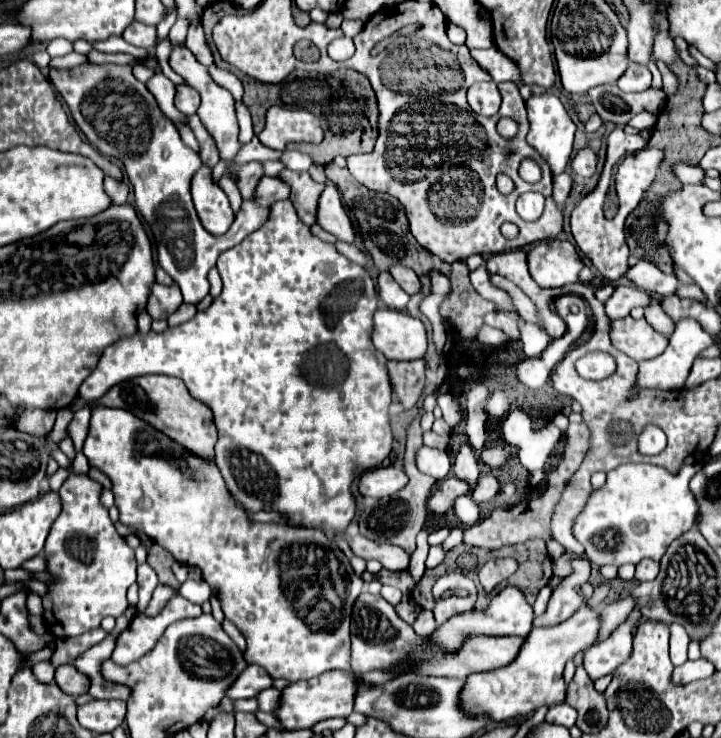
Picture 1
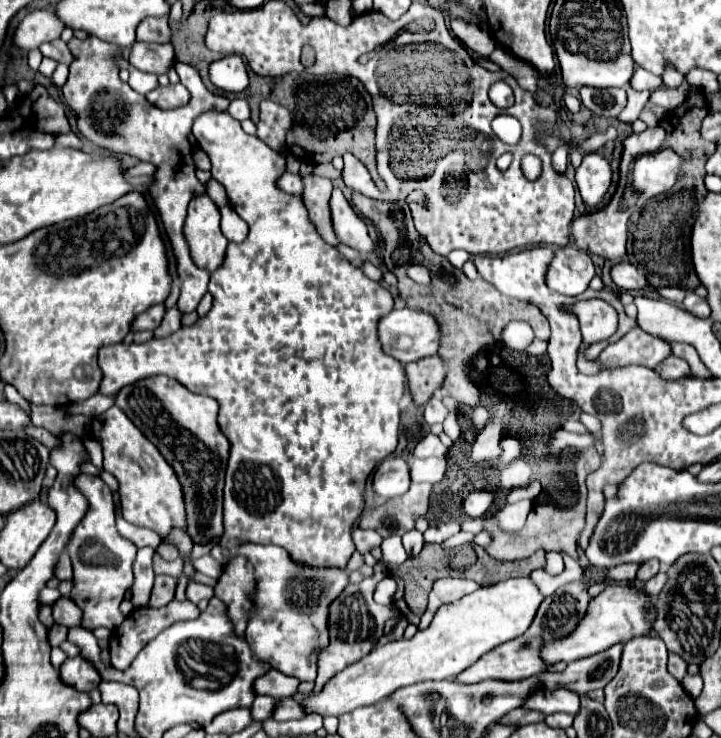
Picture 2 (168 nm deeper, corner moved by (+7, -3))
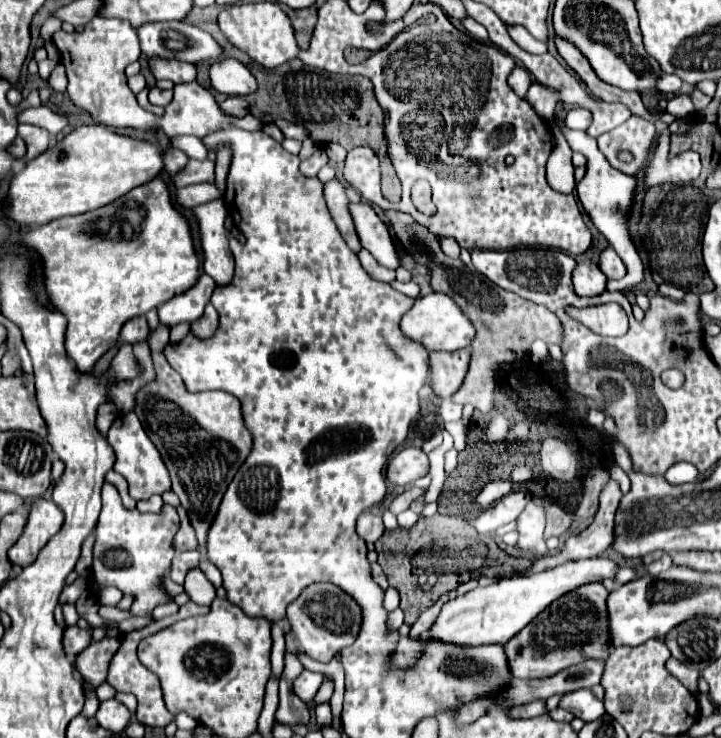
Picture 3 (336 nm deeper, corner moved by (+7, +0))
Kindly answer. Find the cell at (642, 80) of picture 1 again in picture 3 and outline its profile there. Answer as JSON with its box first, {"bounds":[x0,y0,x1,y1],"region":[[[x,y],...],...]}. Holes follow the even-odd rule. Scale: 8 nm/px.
{"bounds":[655,73,681,95],"region":[[[661,73],[661,77],[657,79],[657,83],[655,83],[655,89],[657,91],[661,91],[661,93],[665,93],[665,95],[669,95],[669,93],[677,93],[679,89],[681,89],[681,79],[677,79],[675,75],[665,75],[665,73]]]}

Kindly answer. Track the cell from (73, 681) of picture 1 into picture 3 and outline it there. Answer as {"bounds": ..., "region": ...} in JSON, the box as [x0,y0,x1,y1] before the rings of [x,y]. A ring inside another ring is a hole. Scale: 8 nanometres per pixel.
{"bounds":[75,639,119,687],"region":[[[101,639],[97,643],[91,643],[75,657],[75,671],[83,677],[85,683],[99,687],[107,679],[107,667],[111,657],[115,655],[119,647],[119,639]]]}

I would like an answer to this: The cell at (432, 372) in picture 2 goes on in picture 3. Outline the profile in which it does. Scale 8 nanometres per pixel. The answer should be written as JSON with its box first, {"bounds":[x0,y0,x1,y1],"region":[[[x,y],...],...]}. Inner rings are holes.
{"bounds":[429,347,469,397],"region":[[[469,347],[457,349],[451,353],[435,351],[429,353],[429,369],[431,369],[431,387],[437,397],[451,397],[457,387],[461,387],[461,379],[465,379],[465,367],[469,365]]]}

